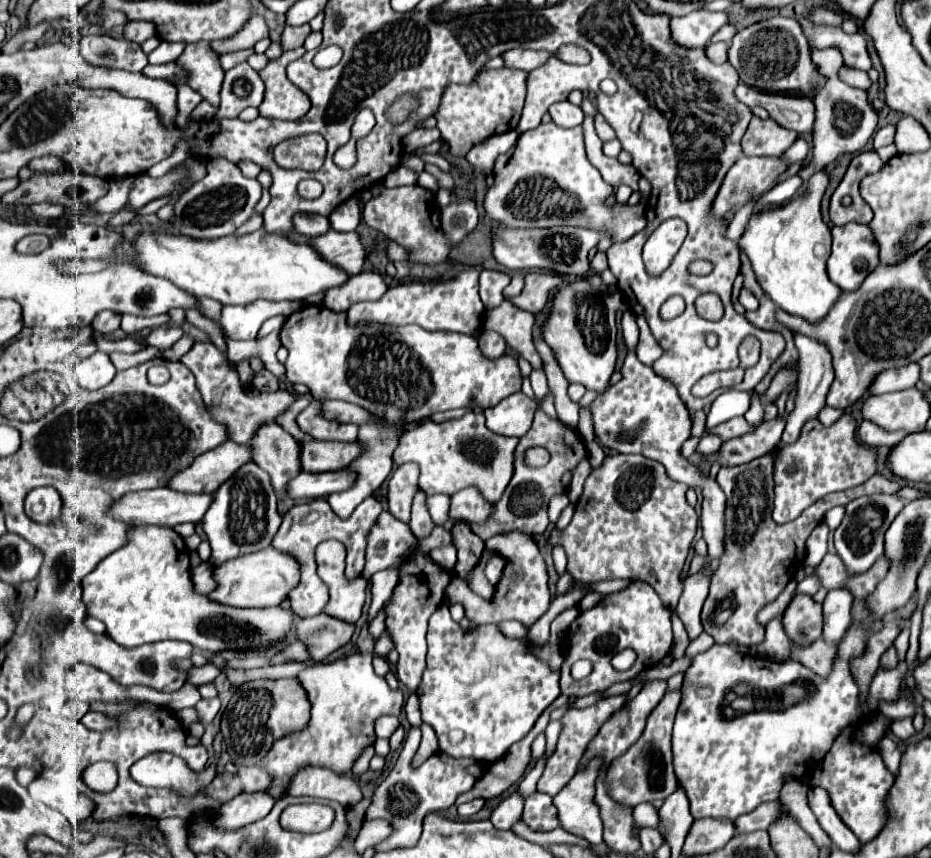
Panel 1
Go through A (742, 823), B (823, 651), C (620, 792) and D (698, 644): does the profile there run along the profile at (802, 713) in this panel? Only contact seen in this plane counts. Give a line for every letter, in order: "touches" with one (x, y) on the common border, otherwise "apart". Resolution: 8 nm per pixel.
A: touches (755, 808)
B: touches (811, 669)
C: touches (670, 738)
D: touches (704, 650)

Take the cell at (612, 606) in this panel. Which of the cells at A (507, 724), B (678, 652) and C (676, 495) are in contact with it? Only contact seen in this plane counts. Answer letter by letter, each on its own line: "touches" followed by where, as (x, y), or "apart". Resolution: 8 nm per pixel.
A: touches (559, 681)
B: touches (672, 633)
C: touches (655, 592)

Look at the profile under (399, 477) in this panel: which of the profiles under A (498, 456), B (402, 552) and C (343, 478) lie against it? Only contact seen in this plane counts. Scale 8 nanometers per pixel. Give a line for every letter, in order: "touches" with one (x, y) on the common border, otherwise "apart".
A: touches (418, 470)
B: touches (397, 518)
C: apart

